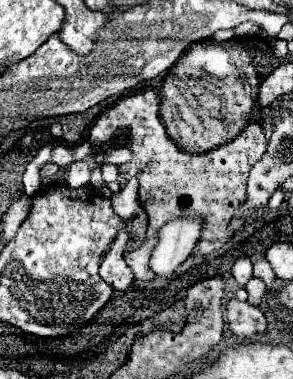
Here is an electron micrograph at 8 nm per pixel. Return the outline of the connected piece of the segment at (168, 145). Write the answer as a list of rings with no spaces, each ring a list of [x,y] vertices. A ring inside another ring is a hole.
[[[153,89],[143,93],[135,93],[131,97],[121,99],[115,107],[101,113],[95,125],[89,129],[89,141],[95,147],[113,145],[115,139],[127,137],[127,147],[131,149],[131,161],[119,165],[119,171],[125,179],[133,175],[139,181],[139,203],[149,217],[147,237],[141,247],[127,251],[125,263],[135,271],[135,277],[141,281],[151,281],[155,275],[149,269],[149,255],[157,243],[159,227],[179,215],[179,213],[201,213],[205,215],[203,239],[197,243],[193,257],[209,255],[221,249],[231,237],[233,231],[229,227],[235,211],[243,201],[247,201],[247,175],[249,169],[259,161],[265,153],[265,133],[259,123],[249,123],[247,129],[237,135],[233,141],[221,145],[217,151],[209,151],[203,155],[189,155],[181,151],[165,133],[163,123],[159,121],[159,95]]]

